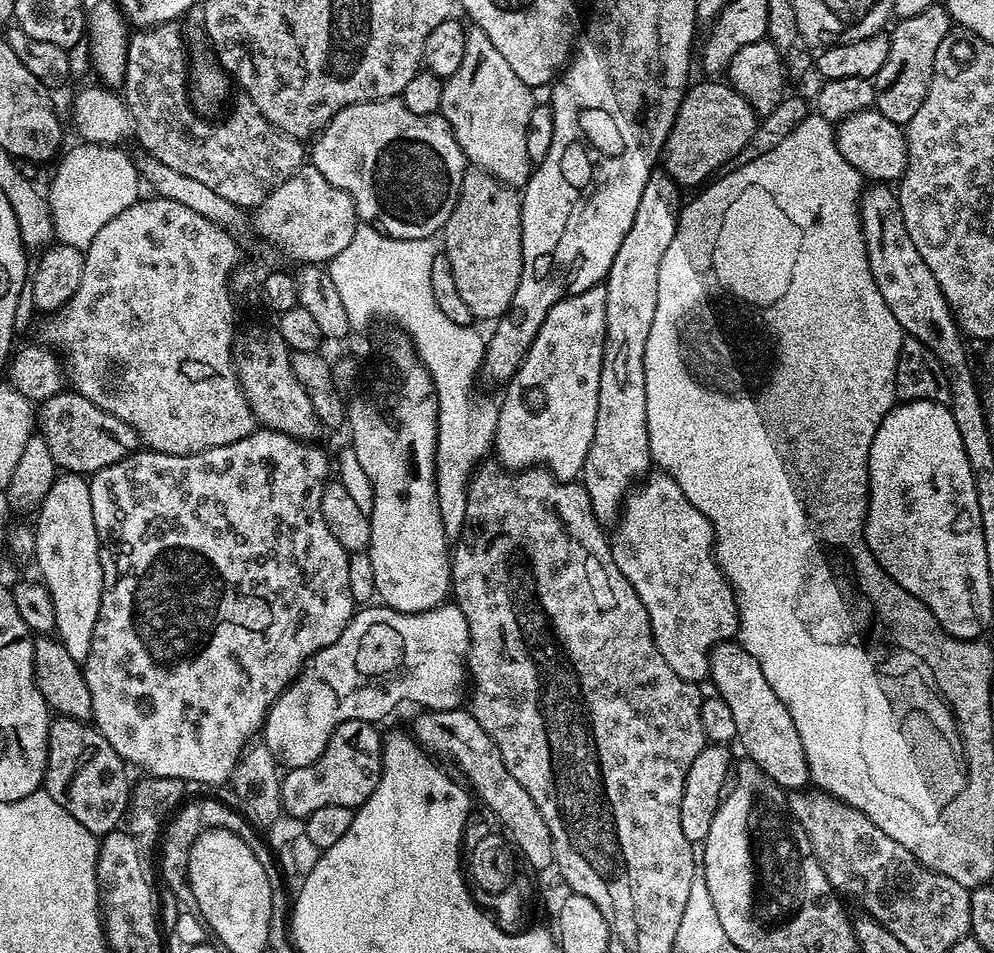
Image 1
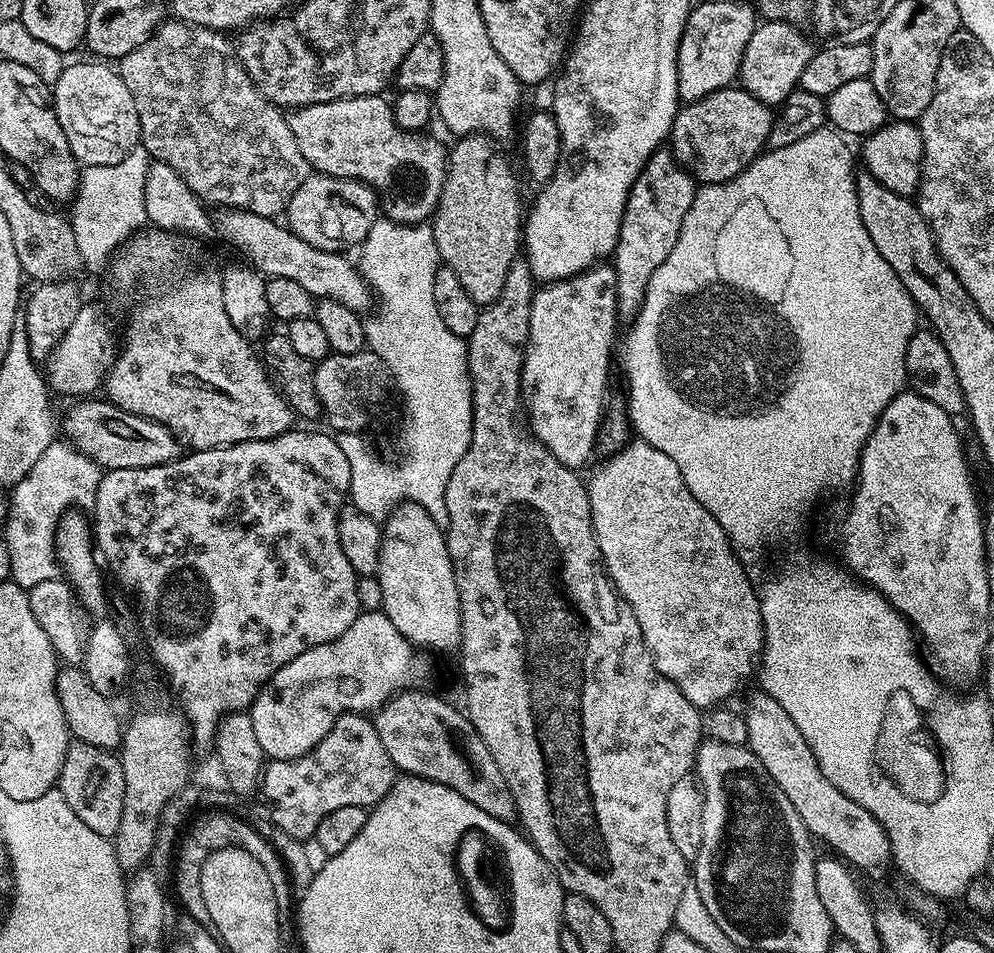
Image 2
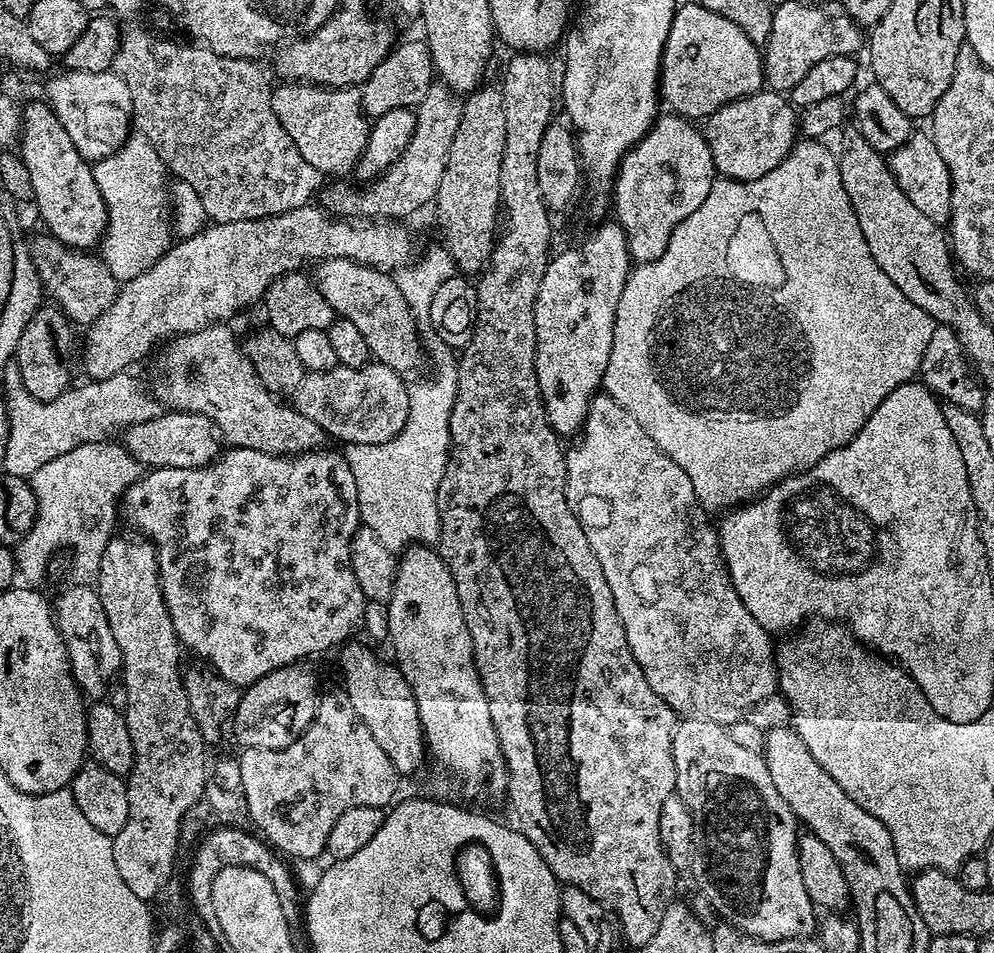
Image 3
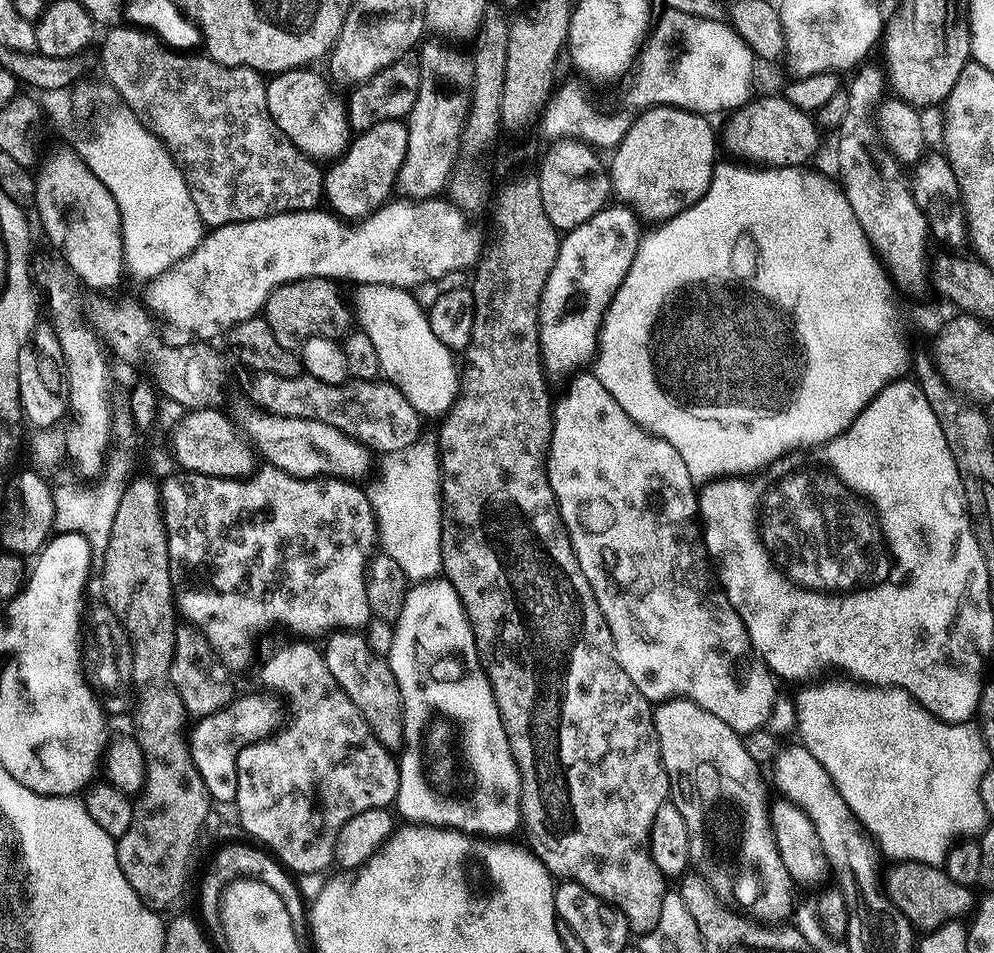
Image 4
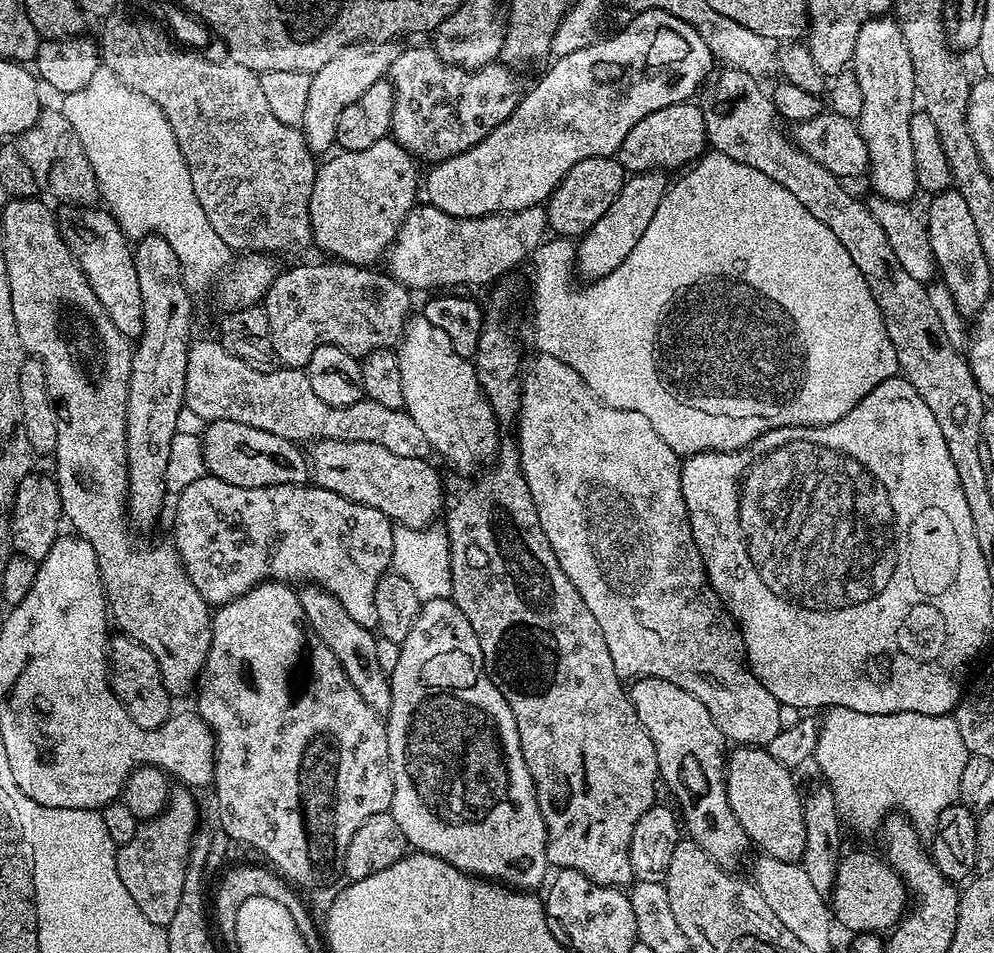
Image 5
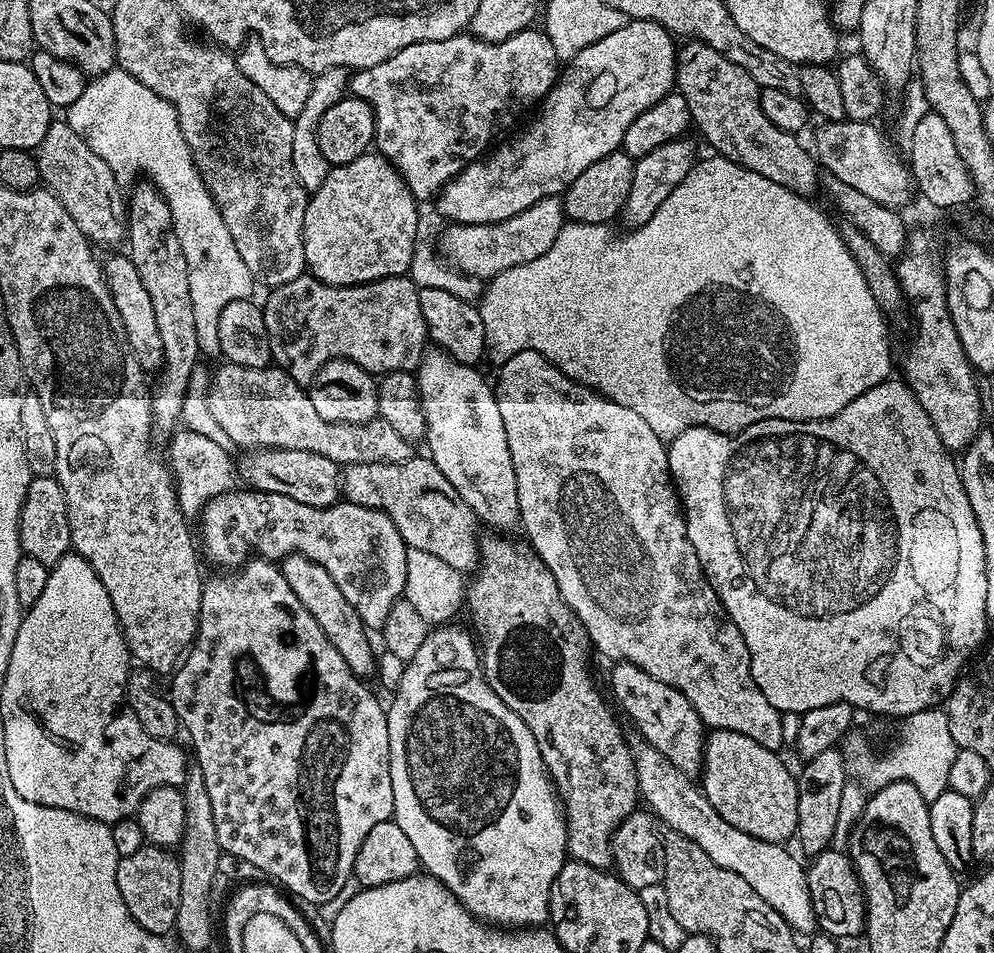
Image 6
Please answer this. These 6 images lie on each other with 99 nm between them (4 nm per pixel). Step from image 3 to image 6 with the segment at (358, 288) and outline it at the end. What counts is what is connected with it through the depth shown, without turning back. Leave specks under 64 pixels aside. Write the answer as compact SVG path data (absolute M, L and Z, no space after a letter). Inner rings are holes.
M439 350L425 351L419 368L415 369L416 385L420 391L420 405L426 422L427 455L446 474L446 482L458 490L458 498L470 506L477 521L489 524L489 529L500 534L511 533L512 527L520 524L518 506L518 482L514 478L514 458L510 458L510 446L506 446L506 426L502 426L502 414L498 411L498 402L493 385L488 384L479 367L463 364L450 354Z

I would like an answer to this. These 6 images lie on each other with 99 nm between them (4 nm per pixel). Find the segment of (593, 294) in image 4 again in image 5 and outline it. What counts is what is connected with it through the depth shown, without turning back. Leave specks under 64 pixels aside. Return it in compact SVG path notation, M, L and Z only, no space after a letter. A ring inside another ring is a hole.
M660 170L629 175L618 198L614 198L614 206L610 206L610 210L606 210L606 214L602 214L602 218L598 218L598 222L594 222L594 226L579 237L574 268L579 275L581 272L585 276L585 281L600 280L626 262L630 250L638 246L638 238L646 234L646 226L650 226L650 218L654 218L658 202L662 202L664 193L670 187L670 180L664 176L667 175Z

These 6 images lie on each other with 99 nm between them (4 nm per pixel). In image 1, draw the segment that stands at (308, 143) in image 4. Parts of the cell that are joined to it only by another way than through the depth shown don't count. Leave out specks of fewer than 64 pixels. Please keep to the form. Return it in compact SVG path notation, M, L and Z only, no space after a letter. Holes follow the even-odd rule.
M403 99L367 100L365 104L346 106L334 114L332 121L318 133L311 144L311 167L316 168L318 174L330 182L330 186L338 186L338 190L346 190L346 194L350 194L356 215L363 223L379 228L387 236L403 240L435 237L443 229L446 218L450 218L458 202L466 171L462 146L458 146L443 116L410 114Z

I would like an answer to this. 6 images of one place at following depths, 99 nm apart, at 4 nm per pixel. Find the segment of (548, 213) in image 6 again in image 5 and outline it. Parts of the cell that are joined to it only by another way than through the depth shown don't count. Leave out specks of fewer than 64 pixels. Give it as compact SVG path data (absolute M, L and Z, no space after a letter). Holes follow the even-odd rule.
M431 206L413 207L404 225L398 230L396 241L386 253L387 271L400 284L410 290L416 288L436 288L452 290L455 284L488 284L499 276L507 274L511 268L527 261L532 253L544 243L548 227L548 213L543 207L527 208L517 212L502 212L498 216L475 216L458 218Z

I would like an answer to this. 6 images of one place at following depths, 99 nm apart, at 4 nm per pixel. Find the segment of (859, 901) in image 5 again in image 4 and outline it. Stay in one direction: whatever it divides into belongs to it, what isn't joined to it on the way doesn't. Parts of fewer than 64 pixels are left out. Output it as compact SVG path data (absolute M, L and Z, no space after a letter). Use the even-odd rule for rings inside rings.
M913 860L892 862L887 866L888 873L882 876L883 895L913 929L931 930L942 926L947 920L967 917L973 911L974 900L968 897L969 889L954 882L954 878L944 873L943 867L919 864Z

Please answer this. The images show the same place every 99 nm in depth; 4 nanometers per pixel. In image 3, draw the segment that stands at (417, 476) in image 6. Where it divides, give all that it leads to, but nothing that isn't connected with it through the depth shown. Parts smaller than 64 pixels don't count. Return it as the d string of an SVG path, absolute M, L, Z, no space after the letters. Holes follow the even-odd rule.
M217 322L197 332L185 332L171 337L164 348L164 384L154 389L154 395L165 409L173 412L197 412L216 426L217 433L231 447L262 450L275 456L295 456L301 452L319 449L326 433L320 429L318 422L310 422L306 414L298 414L291 403L279 404L277 397L258 378L250 358L246 358L241 341L236 340L229 325Z

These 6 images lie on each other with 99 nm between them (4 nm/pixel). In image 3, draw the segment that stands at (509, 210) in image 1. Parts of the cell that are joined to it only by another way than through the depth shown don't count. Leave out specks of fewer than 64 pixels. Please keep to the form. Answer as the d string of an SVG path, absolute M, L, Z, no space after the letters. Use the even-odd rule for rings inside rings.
M485 83L476 91L467 93L463 106L464 113L460 119L458 134L454 134L454 142L450 142L450 158L446 158L446 170L442 173L442 183L438 186L434 209L436 208L436 216L440 219L440 232L444 235L442 247L448 251L448 257L456 263L461 273L479 274L488 266L496 245L498 225L502 220L500 175L502 146L506 142L506 117L502 111L502 94L495 83Z

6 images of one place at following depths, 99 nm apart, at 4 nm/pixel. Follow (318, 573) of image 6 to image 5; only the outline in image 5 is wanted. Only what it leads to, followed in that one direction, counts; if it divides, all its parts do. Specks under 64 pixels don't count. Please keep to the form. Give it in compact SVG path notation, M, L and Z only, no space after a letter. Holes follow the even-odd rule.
M315 586L301 588L304 589L299 589L298 599L304 611L307 627L332 651L334 658L338 658L346 678L350 678L350 686L354 686L354 690L362 694L366 706L370 706L370 710L375 712L387 714L392 701L392 681L389 673L380 669L375 661L377 637L373 629L358 626L358 622L354 622L354 618L346 614L342 602L338 602L338 598L334 598L334 594L330 594L326 589Z

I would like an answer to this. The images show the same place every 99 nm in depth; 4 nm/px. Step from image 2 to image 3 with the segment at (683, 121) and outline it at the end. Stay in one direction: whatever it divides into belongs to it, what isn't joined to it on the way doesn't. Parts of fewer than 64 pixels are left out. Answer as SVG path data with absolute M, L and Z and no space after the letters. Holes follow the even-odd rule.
M761 90L752 96L744 96L741 100L730 102L714 114L710 114L703 121L702 131L710 146L716 171L723 179L753 180L762 178L762 174L774 170L774 166L778 166L790 155L798 140L798 112L781 93Z

